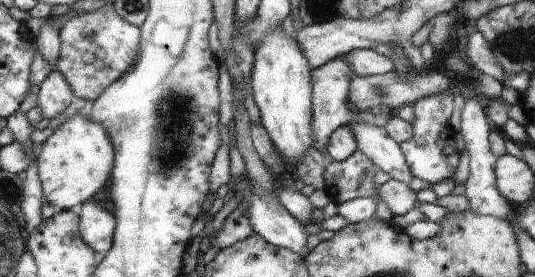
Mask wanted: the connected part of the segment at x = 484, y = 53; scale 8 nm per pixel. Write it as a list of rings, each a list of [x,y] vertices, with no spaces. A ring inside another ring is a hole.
[[[479,31],[470,36],[468,42],[468,57],[466,59],[481,74],[492,76],[492,78],[503,83],[503,69],[500,67],[495,55],[491,52],[486,38]]]

